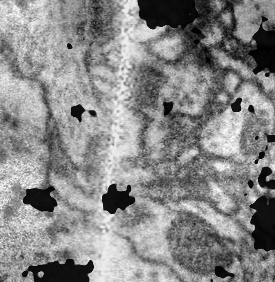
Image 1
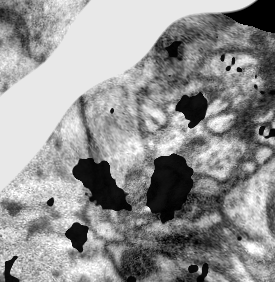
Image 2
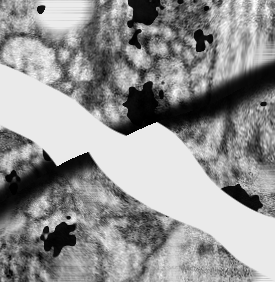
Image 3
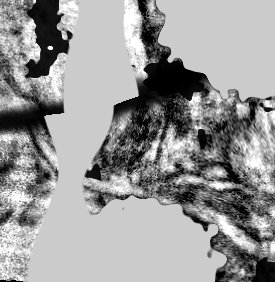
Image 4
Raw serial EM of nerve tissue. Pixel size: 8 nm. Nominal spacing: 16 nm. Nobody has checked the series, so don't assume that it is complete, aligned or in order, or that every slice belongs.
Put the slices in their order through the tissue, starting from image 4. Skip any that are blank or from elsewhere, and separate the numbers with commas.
4, 3, 1, 2

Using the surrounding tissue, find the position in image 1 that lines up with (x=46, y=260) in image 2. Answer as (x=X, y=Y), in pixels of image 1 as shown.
(x=27, y=243)

